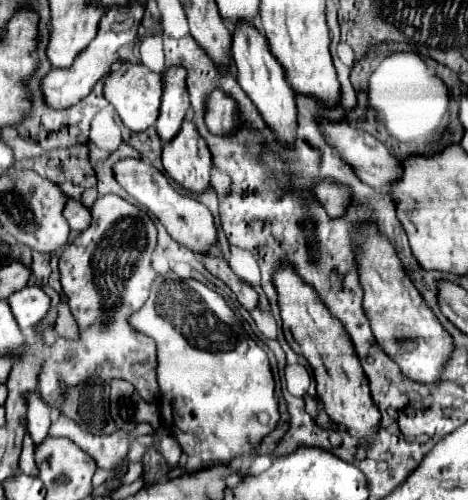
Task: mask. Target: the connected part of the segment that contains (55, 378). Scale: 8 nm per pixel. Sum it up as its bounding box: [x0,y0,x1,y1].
[38,195,156,407]

